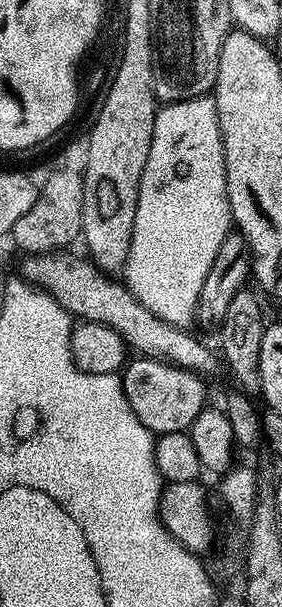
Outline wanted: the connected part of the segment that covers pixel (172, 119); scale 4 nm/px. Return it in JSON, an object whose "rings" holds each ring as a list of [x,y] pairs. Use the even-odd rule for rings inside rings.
{"rings":[[[200,95],[197,99],[187,99],[177,103],[165,103],[157,110],[154,117],[154,137],[150,145],[150,157],[146,157],[146,169],[142,173],[140,182],[140,192],[138,193],[138,205],[136,206],[136,216],[134,217],[134,229],[132,230],[132,240],[130,241],[130,253],[128,263],[136,263],[136,287],[135,294],[140,303],[150,309],[162,321],[172,323],[176,327],[187,328],[188,322],[191,324],[196,318],[196,302],[198,293],[202,293],[202,281],[206,281],[206,273],[210,273],[210,265],[214,265],[214,257],[218,253],[218,245],[227,237],[228,232],[233,230],[232,210],[230,201],[226,193],[226,169],[224,168],[224,146],[222,145],[222,133],[218,125],[216,116],[215,98],[208,95]]]}

